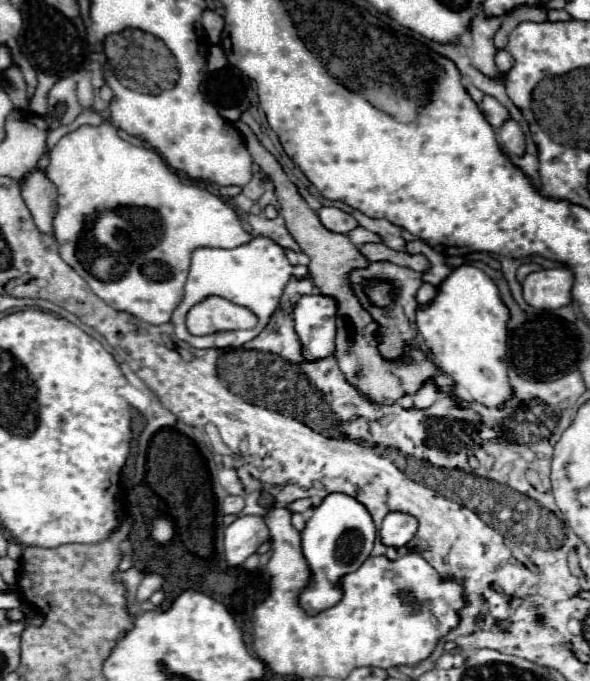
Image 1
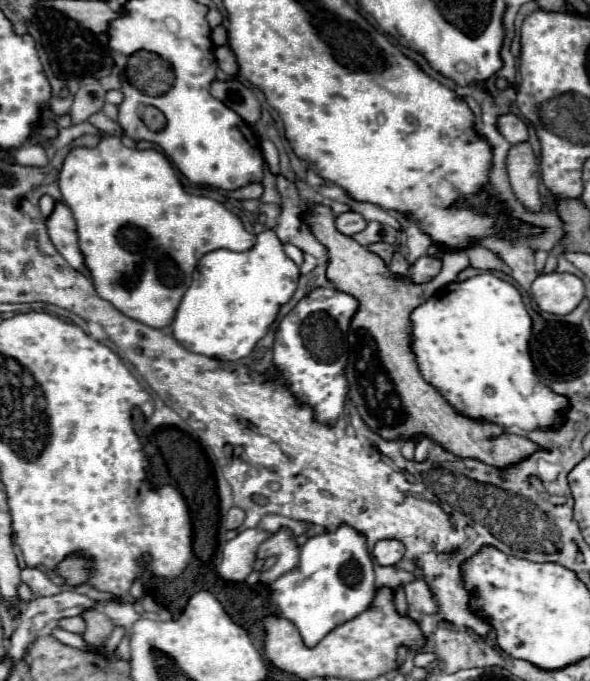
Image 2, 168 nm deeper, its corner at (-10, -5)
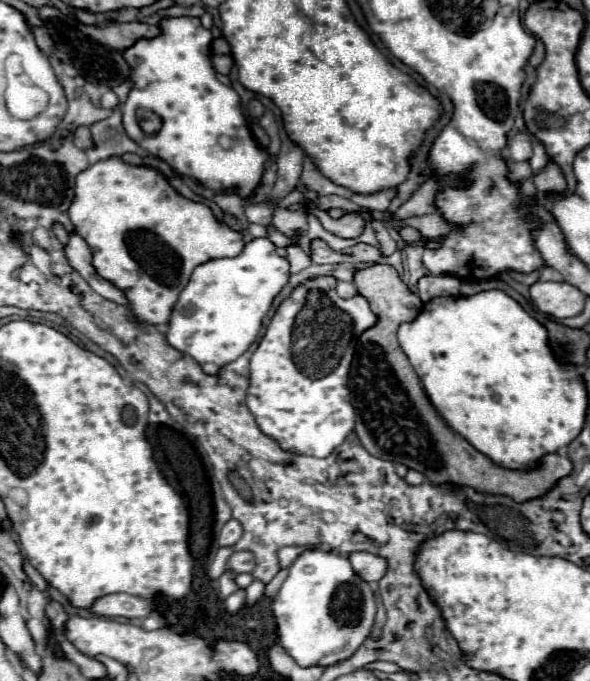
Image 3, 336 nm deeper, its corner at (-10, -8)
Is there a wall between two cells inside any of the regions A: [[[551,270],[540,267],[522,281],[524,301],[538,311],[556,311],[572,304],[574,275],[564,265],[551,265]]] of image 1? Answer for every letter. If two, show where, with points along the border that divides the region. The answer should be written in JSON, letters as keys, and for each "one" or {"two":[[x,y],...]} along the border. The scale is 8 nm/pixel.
{"A":"one"}

